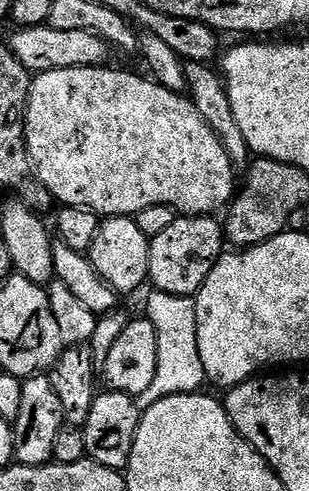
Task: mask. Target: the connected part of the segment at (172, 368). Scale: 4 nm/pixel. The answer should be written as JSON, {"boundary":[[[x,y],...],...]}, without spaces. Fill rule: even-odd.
{"boundary":[[[151,291],[147,297],[145,317],[153,323],[153,327],[157,327],[157,375],[153,383],[149,383],[146,396],[161,400],[182,393],[198,393],[207,376],[201,363],[201,351],[197,351],[197,307],[194,297]]]}

